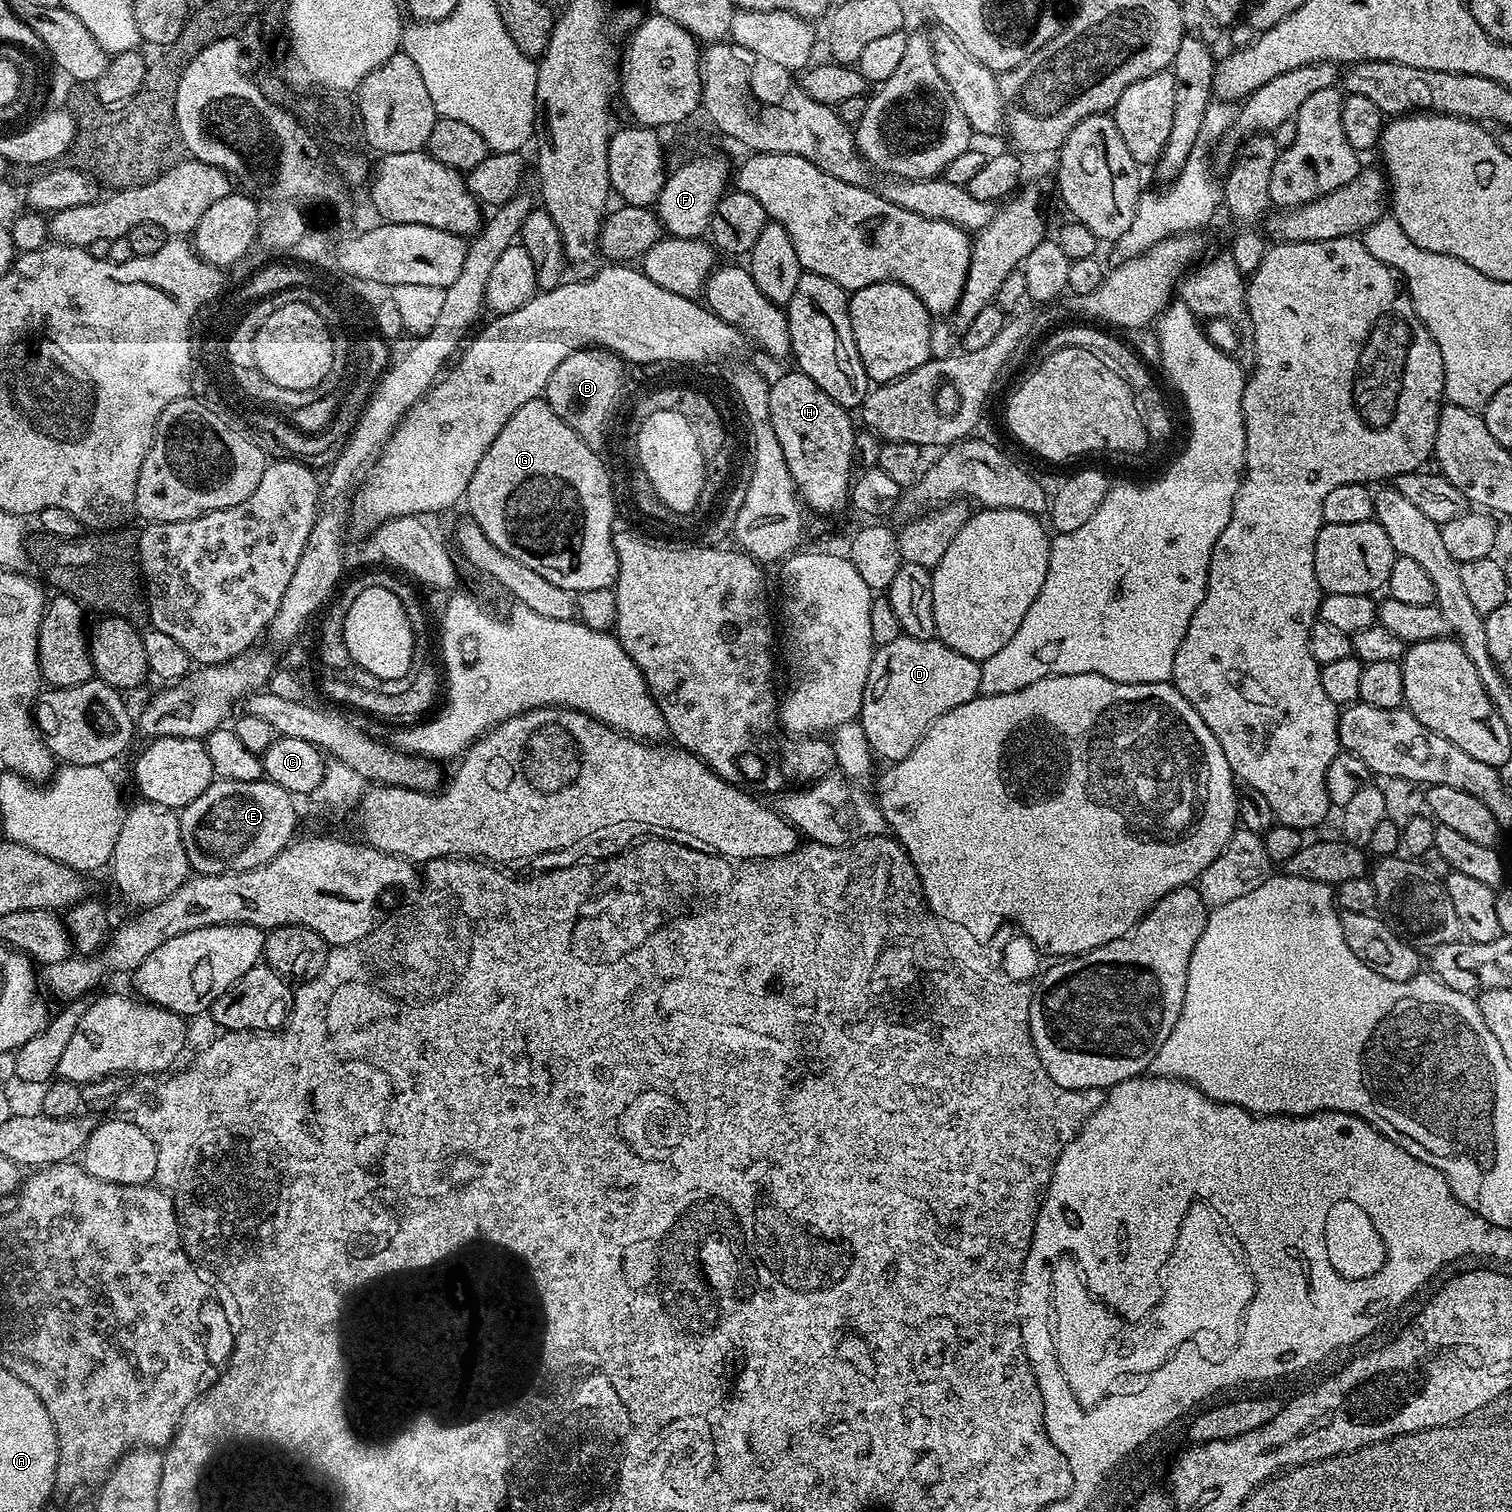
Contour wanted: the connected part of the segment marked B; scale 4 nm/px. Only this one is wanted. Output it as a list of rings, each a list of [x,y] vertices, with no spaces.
[[[583,348],[570,358],[562,358],[558,370],[550,374],[550,382],[544,387],[543,399],[549,406],[586,442],[586,446],[600,450],[606,442],[606,436],[601,431],[604,424],[604,415],[607,415],[608,404],[611,404],[612,396],[616,393],[616,387],[626,384],[624,377],[625,361],[615,356],[613,352],[607,352],[605,348]]]

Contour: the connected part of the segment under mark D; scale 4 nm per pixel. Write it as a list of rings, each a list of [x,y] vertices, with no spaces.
[[[901,634],[894,642],[886,642],[873,651],[858,719],[869,749],[879,759],[881,756],[888,760],[884,762],[895,762],[906,758],[918,746],[928,727],[942,714],[978,695],[981,691],[977,661],[958,654],[958,650],[950,650],[938,639],[923,640]]]

